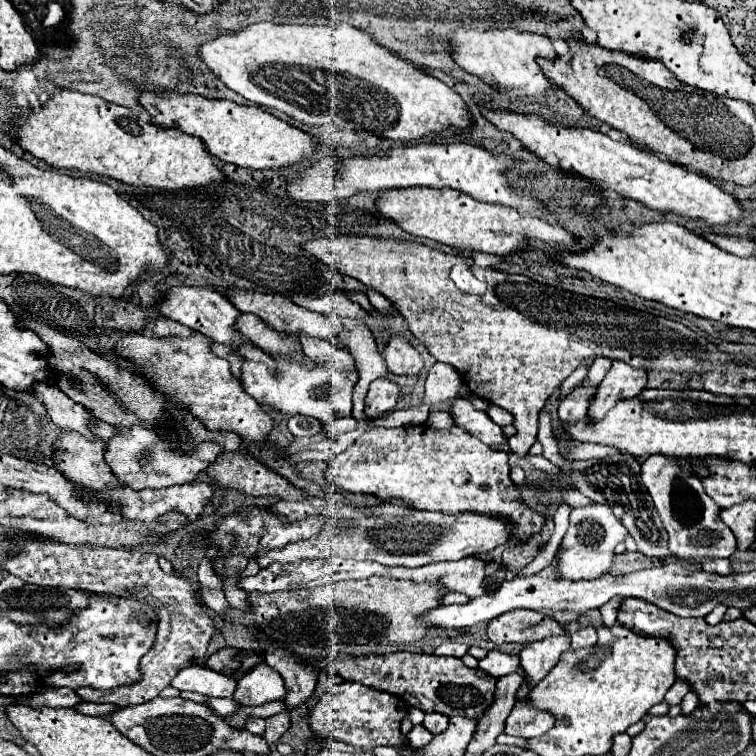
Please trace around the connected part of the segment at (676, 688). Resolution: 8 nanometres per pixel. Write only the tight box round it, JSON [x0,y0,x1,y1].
[665,679,693,705]

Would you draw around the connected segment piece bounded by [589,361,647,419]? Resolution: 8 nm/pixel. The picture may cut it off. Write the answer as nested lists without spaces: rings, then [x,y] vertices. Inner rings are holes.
[[[613,361],[613,367],[599,385],[595,399],[591,401],[589,415],[595,419],[605,417],[605,413],[619,401],[639,395],[647,385],[647,371],[631,367],[623,361]]]

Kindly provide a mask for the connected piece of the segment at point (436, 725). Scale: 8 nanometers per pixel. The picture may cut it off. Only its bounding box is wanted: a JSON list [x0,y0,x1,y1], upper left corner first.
[423,713,449,735]

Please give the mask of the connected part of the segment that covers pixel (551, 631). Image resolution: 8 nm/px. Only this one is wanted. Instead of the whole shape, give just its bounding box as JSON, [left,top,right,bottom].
[487,609,563,646]

